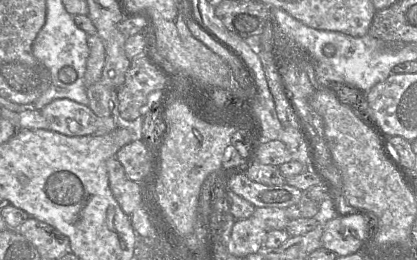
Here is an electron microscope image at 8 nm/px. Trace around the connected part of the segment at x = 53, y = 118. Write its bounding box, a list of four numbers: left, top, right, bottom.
[40,99,101,136]

